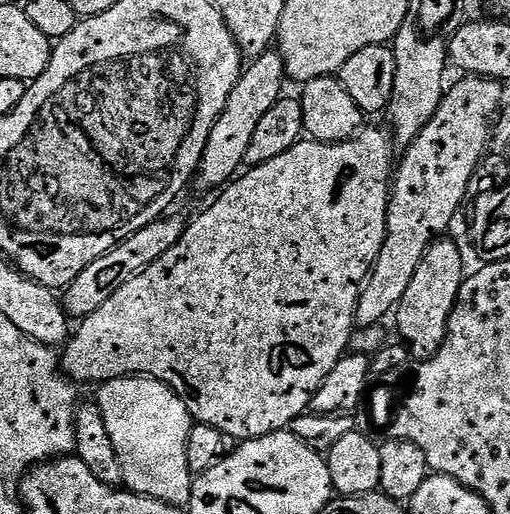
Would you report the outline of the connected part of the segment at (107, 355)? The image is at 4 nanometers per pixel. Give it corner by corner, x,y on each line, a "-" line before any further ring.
364,128
349,142
301,140
289,148
289,152
281,152
281,156
273,156
273,160
265,164
250,167
246,171
248,174
240,173
204,214
186,223
181,240
173,244
173,248
169,248
161,260
157,260
143,274
129,280
129,284
117,291
109,304
101,304
97,312
82,319
74,327
73,337
66,343
61,354
63,373
76,384
102,384
136,376
155,378
164,382
181,399
196,423
217,428
237,440
260,438
288,429
291,422
297,420
297,416
308,413
315,393
323,387
325,376
329,376
329,372
333,372
333,368
337,368
337,364
348,353
351,334
357,328
355,313
359,293
363,290
367,275
375,266
381,244
387,235
387,206
391,202
393,185
393,138
386,129
383,130

